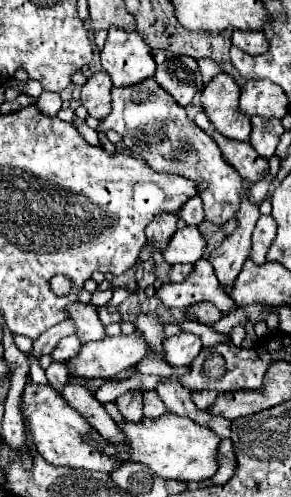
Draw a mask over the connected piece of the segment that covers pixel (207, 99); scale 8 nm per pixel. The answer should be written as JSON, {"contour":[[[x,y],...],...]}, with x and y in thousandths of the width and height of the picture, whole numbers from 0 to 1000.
{"contour":[[[777,145],[735,153],[694,181],[694,217],[735,258],[804,282],[852,282],[859,274],[859,233],[818,221],[825,177],[804,157]]]}

